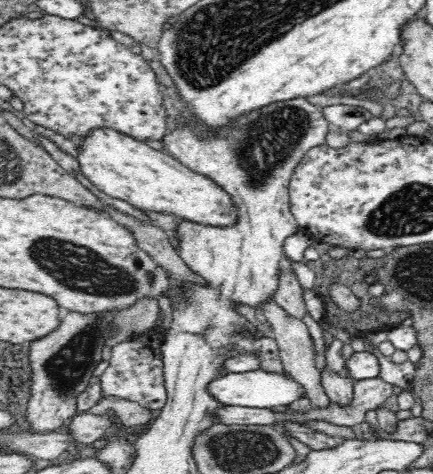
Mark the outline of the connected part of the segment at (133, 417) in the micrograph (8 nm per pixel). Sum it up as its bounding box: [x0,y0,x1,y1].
[88,397,159,427]

